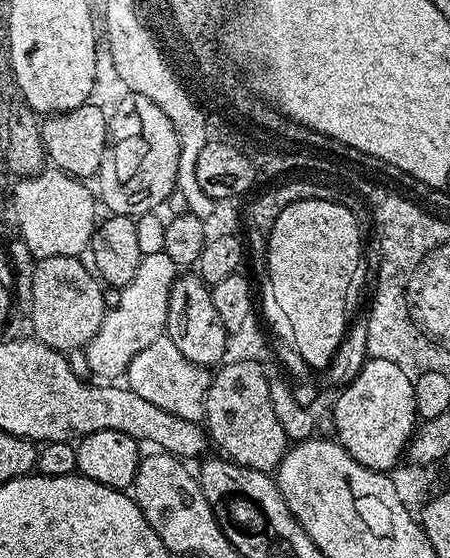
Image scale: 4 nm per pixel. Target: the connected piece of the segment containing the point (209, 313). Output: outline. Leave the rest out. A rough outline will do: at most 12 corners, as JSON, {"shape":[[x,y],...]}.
{"shape":[[176,277],[165,337],[193,364],[224,361],[229,335],[211,287]]}

